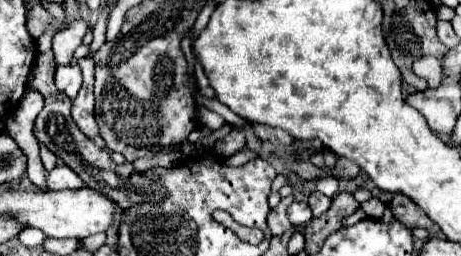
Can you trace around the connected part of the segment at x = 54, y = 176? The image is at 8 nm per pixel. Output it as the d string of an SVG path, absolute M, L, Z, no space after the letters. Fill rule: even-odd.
M58 165L48 173L48 189L60 191L60 189L80 189L84 187L84 181L66 165Z

